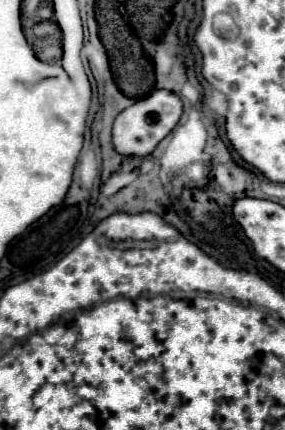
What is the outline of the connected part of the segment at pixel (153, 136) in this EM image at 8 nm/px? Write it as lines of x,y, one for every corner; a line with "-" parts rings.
168,90
152,92
148,98
136,102
134,106
118,114
114,122
114,130
112,130
116,152
126,154
126,156
148,156
156,148
156,144
166,134
170,134
170,130
176,126
180,116
182,116
182,102
176,94

